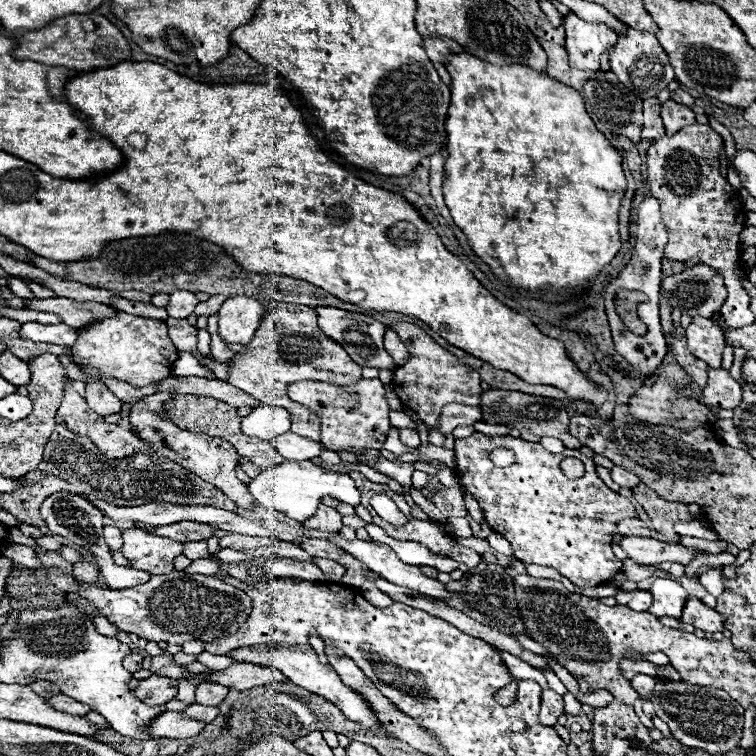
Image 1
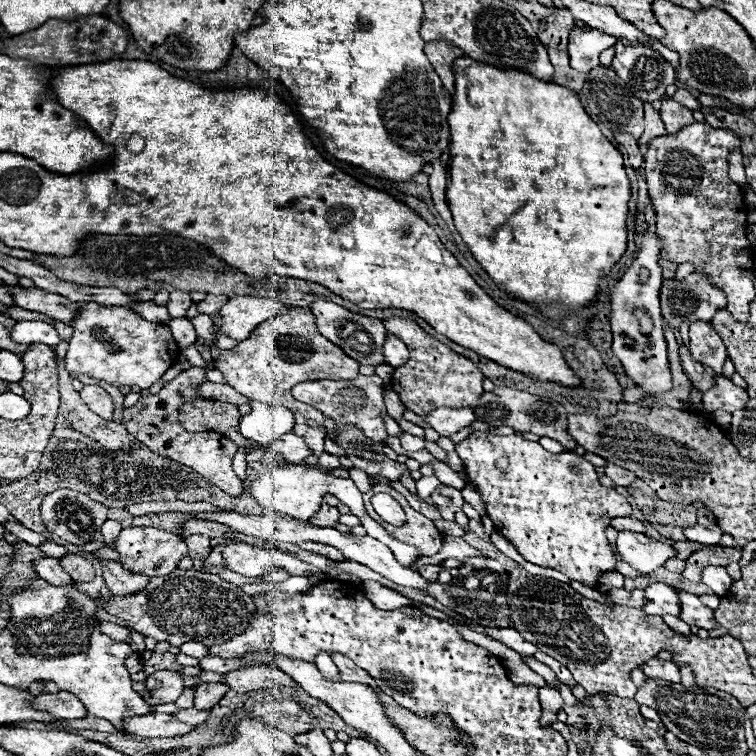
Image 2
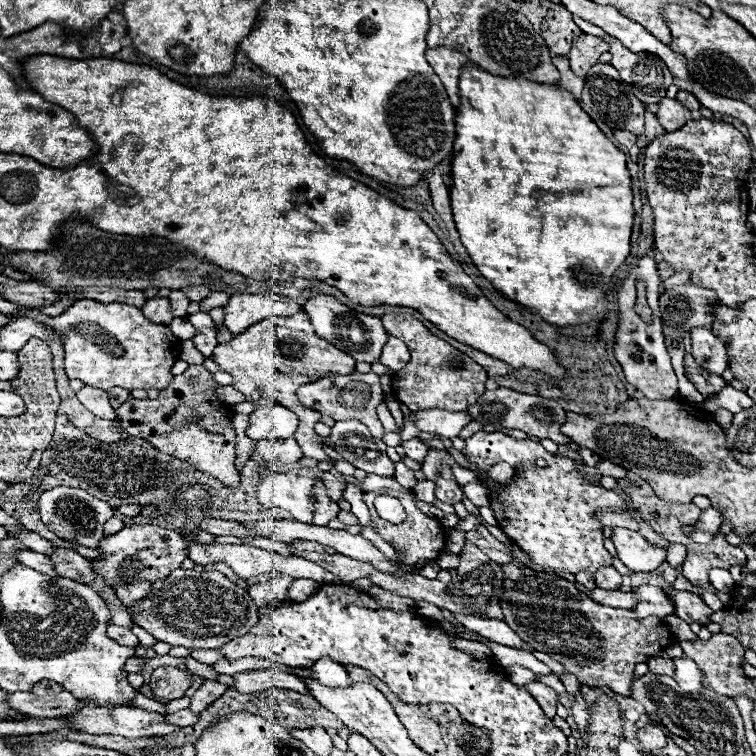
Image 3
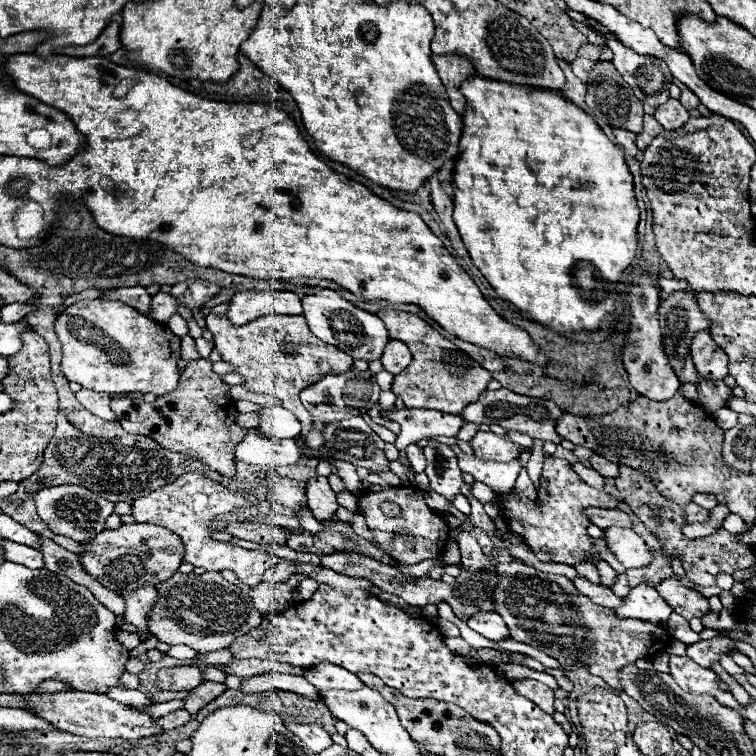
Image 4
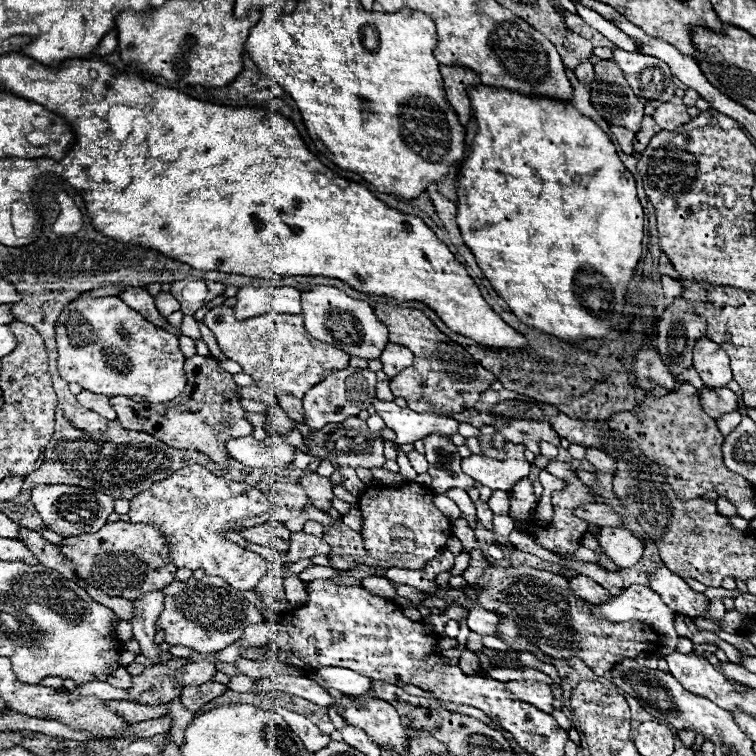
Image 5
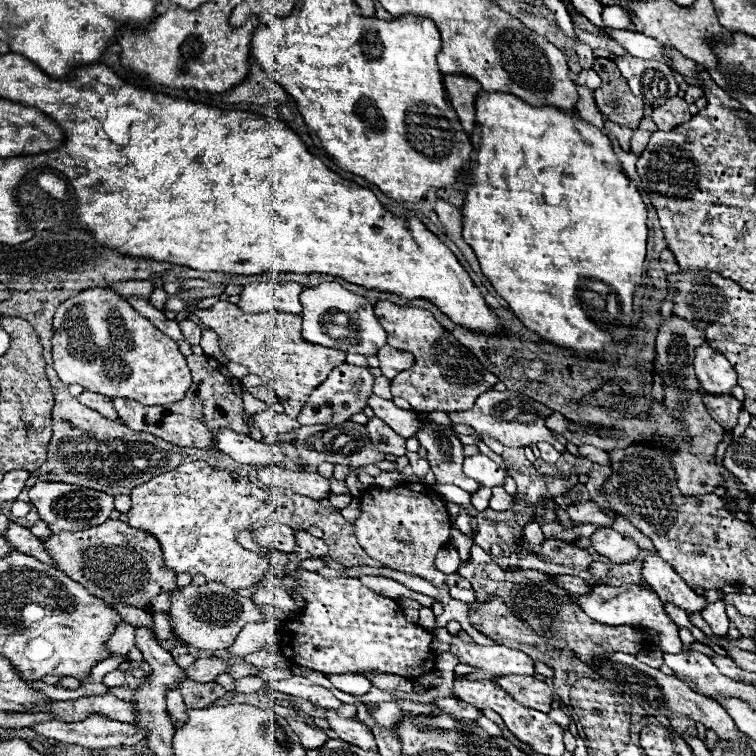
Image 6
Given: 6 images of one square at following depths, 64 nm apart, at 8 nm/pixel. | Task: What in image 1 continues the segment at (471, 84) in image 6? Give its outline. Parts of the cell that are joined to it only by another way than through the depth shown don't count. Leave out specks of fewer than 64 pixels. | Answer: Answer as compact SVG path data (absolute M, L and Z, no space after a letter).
M424 36L424 38L422 38L422 46L424 46L424 50L426 50L428 58L432 60L434 68L438 70L438 74L440 74L442 82L444 82L444 84L450 84L450 74L446 72L446 68L444 68L444 64L442 64L442 62L444 62L444 58L446 58L446 56L456 54L456 52L462 52L460 44L456 44L454 40L442 38L442 36L434 36L434 38Z

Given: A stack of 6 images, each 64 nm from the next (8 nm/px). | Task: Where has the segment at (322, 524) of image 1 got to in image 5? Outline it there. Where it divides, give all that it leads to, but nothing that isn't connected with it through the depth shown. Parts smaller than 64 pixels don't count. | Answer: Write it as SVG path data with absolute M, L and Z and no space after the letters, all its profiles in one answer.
M308 474L308 476L300 478L300 486L308 494L308 500L316 510L328 512L328 508L332 506L332 500L334 500L332 484L328 478L318 476L318 474Z

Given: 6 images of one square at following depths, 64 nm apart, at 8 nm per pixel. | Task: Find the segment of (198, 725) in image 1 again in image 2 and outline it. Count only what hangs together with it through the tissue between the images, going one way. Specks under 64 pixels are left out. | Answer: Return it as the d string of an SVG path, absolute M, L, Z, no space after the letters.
M150 712L146 716L136 716L126 720L126 732L132 736L140 738L174 738L174 736L184 736L194 728L194 724L184 724L176 720L174 714L160 714L160 712Z

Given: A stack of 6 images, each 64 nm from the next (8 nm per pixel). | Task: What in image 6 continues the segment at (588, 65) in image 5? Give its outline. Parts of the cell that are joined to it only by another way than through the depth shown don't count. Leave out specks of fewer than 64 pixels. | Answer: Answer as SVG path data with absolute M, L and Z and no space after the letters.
M582 70L582 72L578 74L576 84L586 86L586 88L590 88L590 90L596 90L596 88L602 84L602 80L600 80L600 76L598 76L594 70Z

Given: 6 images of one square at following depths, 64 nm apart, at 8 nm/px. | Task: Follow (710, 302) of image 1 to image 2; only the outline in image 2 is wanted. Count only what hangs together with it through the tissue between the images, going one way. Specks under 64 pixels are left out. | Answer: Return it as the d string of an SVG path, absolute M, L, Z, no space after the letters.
M692 272L688 274L686 278L682 280L676 280L676 278L668 278L664 280L662 284L662 290L660 290L660 304L662 304L662 316L664 320L670 324L672 330L676 330L682 322L698 322L698 320L704 320L704 322L710 322L712 316L726 306L726 296L720 288L716 288L708 276L704 276L704 272Z

